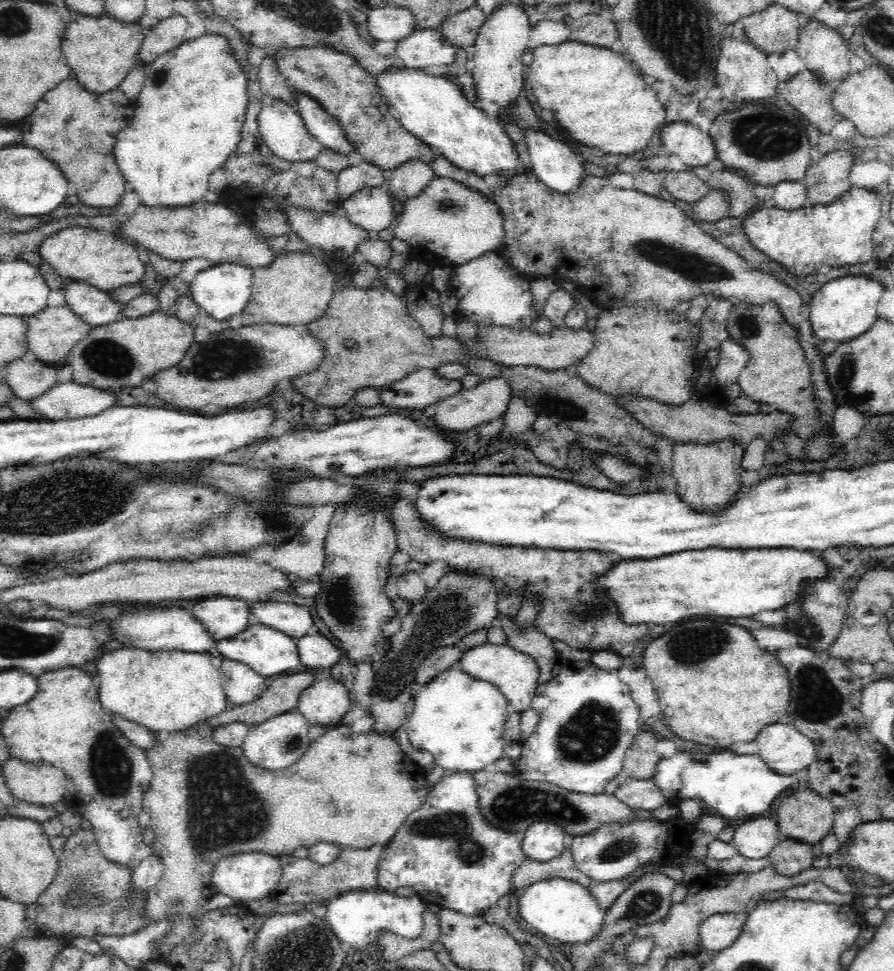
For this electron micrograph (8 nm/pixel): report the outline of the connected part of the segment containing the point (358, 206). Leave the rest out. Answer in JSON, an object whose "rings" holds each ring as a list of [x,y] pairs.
{"rings":[[[387,187],[362,188],[342,204],[341,212],[366,232],[380,232],[394,220],[394,199]]]}

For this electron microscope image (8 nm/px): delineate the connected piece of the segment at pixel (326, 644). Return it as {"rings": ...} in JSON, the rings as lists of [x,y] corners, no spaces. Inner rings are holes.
{"rings":[[[307,634],[296,641],[302,666],[308,666],[308,668],[318,668],[318,666],[330,668],[340,658],[340,648],[332,639],[324,638],[320,634]]]}

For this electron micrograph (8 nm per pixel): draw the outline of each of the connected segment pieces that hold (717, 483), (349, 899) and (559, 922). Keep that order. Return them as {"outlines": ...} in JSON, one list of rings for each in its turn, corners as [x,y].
{"outlines":[[[[733,437],[715,441],[714,444],[698,444],[696,441],[678,441],[673,446],[672,471],[677,480],[676,492],[690,508],[698,512],[718,512],[734,500],[735,493],[743,486],[740,476],[741,461],[745,451]]],[[[386,890],[348,891],[338,894],[330,904],[325,916],[332,933],[351,952],[364,950],[378,940],[383,930],[390,930],[396,936],[413,940],[418,939],[423,932],[425,903],[419,895],[410,898],[395,896]]],[[[552,878],[536,882],[524,890],[520,896],[520,916],[528,926],[546,934],[546,938],[576,945],[587,944],[603,930],[605,912],[587,887],[578,882]]]]}

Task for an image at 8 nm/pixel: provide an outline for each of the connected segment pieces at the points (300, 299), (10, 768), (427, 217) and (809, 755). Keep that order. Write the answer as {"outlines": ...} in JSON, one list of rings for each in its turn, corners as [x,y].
{"outlines":[[[[286,251],[271,265],[253,268],[251,297],[241,312],[243,326],[308,325],[325,314],[335,287],[329,268],[314,253]]],[[[10,757],[1,767],[13,797],[23,803],[49,807],[69,797],[67,777],[62,769],[45,762],[32,764],[17,757]]],[[[434,176],[418,197],[410,198],[404,202],[406,202],[404,214],[400,218],[396,218],[398,226],[393,230],[396,234],[395,238],[404,240],[412,246],[412,260],[422,262],[428,268],[449,267],[453,269],[482,256],[484,253],[500,251],[502,247],[505,232],[500,207],[484,197],[484,194],[479,190],[472,190],[453,178]]],[[[790,723],[768,724],[762,728],[755,741],[758,748],[757,753],[762,757],[762,760],[774,769],[774,772],[781,775],[803,775],[803,771],[815,760],[814,744]]]]}

